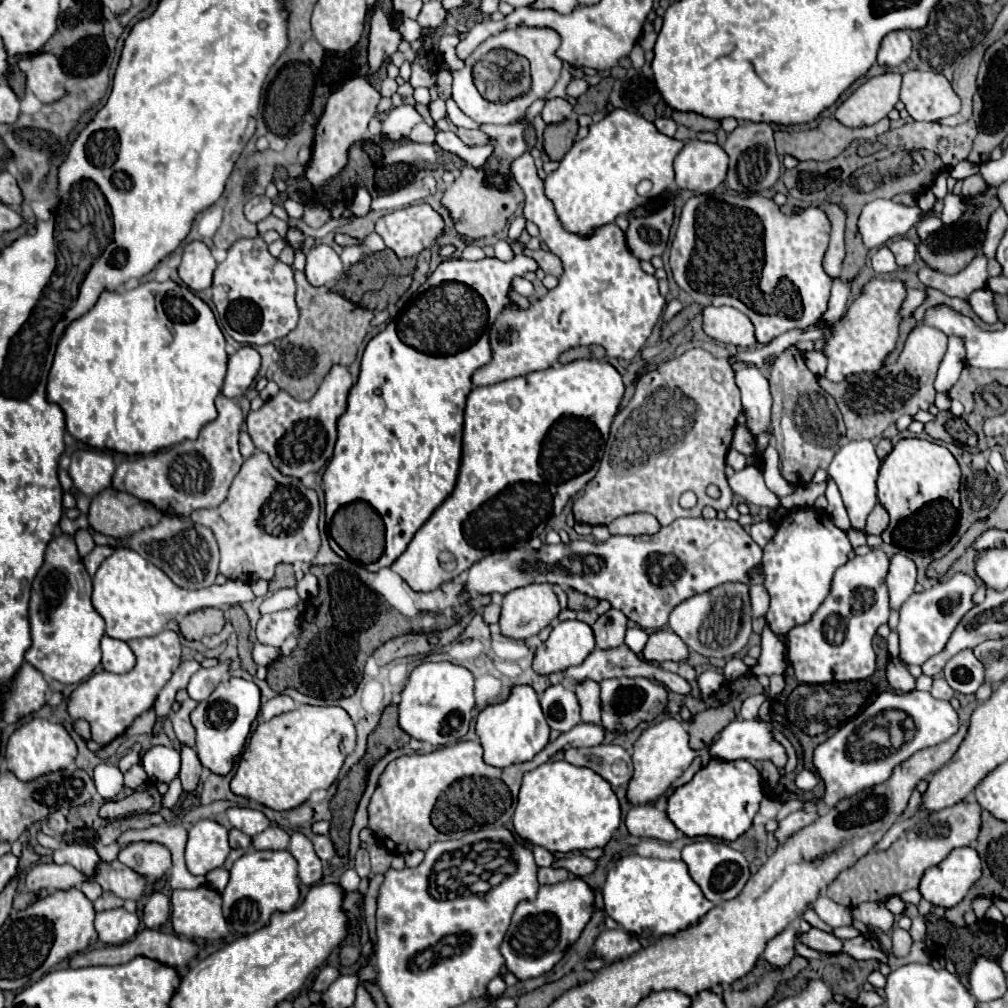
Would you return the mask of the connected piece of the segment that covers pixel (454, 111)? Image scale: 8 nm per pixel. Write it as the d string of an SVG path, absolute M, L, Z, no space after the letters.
M452 99L446 101L446 109L448 109L450 121L452 121L456 127L466 127L466 129L476 129L476 127L478 127L470 117L466 117L466 115L458 109L458 105L456 105Z

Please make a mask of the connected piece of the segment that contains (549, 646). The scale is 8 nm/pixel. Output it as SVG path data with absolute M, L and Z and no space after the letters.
M582 621L558 623L548 641L536 649L534 669L540 675L564 671L574 665L582 665L584 659L596 649L592 627Z

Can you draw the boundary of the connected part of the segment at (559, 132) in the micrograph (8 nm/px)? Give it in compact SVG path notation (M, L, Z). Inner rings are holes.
M568 119L560 125L548 125L544 131L544 151L552 161L562 161L562 157L574 145L578 133L578 121Z

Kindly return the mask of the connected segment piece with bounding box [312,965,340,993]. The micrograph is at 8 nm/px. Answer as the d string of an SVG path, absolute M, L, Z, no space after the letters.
M324 965L322 969L320 969L320 973L316 975L316 979L314 979L314 991L326 991L336 979L340 977L340 971L336 969L336 967L330 967L330 965Z

